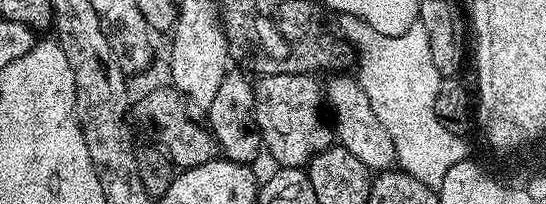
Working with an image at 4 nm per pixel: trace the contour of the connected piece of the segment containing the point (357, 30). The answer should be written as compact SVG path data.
M359 20L351 25L348 38L360 53L358 81L370 99L374 116L382 120L386 132L390 132L390 140L394 140L399 169L414 176L414 180L422 180L422 184L439 188L442 180L446 180L446 172L450 172L454 164L465 161L469 154L465 139L446 132L442 120L438 120L438 112L434 112L434 100L442 79L430 57L426 28L417 24L402 32L402 36L382 36L382 32Z

